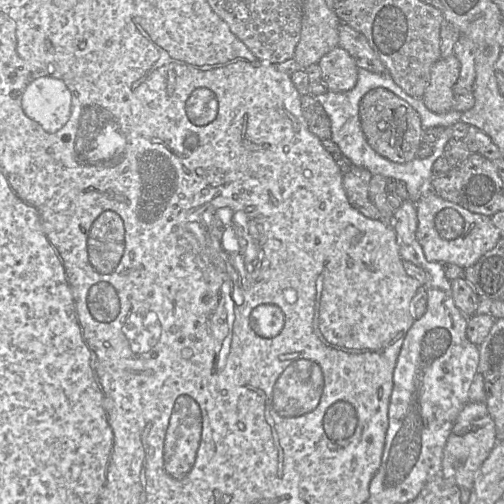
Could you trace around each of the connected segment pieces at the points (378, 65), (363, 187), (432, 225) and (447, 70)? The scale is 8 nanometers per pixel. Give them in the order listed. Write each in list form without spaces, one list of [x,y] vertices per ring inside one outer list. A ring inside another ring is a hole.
[[[341,23],[338,28],[338,35],[338,47],[343,48],[349,53],[358,68],[378,74],[387,73],[386,67],[362,33],[354,30],[345,23]]]
[[[354,166],[347,174],[343,175],[343,187],[349,203],[367,218],[381,220],[382,215],[369,196],[369,185],[373,174],[366,168]]]
[[[432,190],[419,198],[416,208],[418,217],[416,237],[425,258],[430,262],[452,263],[466,269],[491,250],[501,238],[491,217],[473,213],[459,204],[443,199]]]
[[[455,54],[440,58],[431,68],[429,83],[421,98],[425,106],[437,114],[453,110],[453,86],[460,75],[460,62]]]

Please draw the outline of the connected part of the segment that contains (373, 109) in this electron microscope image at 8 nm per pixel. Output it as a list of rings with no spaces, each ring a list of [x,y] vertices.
[[[386,88],[371,89],[360,101],[359,116],[368,144],[379,155],[399,164],[407,163],[417,157],[424,129],[420,115],[405,100]]]

